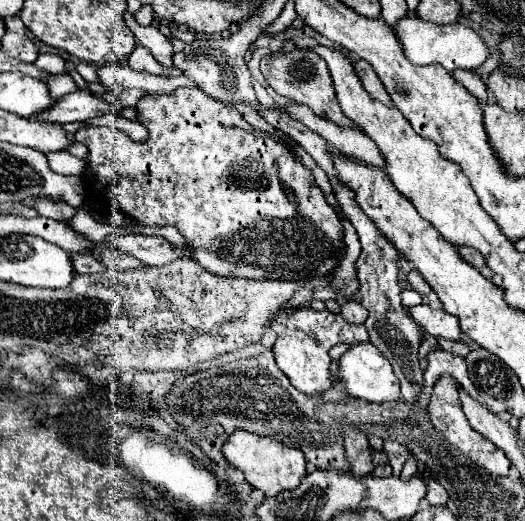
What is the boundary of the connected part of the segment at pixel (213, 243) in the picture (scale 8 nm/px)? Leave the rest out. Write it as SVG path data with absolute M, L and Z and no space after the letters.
M176 88L172 94L144 96L134 108L136 108L136 120L148 128L148 140L144 140L144 142L134 142L124 132L120 132L116 128L106 128L106 126L80 128L76 132L76 140L84 142L88 146L86 160L88 160L88 168L90 168L90 178L92 178L92 182L96 182L92 186L92 190L96 188L101 197L96 200L100 204L104 204L106 199L114 198L116 206L113 206L112 210L120 210L122 214L134 218L142 226L176 226L178 232L186 238L188 256L192 256L192 260L196 260L202 268L206 268L208 272L214 272L214 274L232 276L232 278L258 278L258 280L308 280L312 276L312 272L314 272L314 276L328 274L340 264L340 260L344 256L344 248L346 248L340 218L326 202L324 192L314 182L312 172L300 162L300 158L284 142L272 138L270 134L266 134L262 130L252 128L236 108L228 108L222 102L208 98L198 88Z

